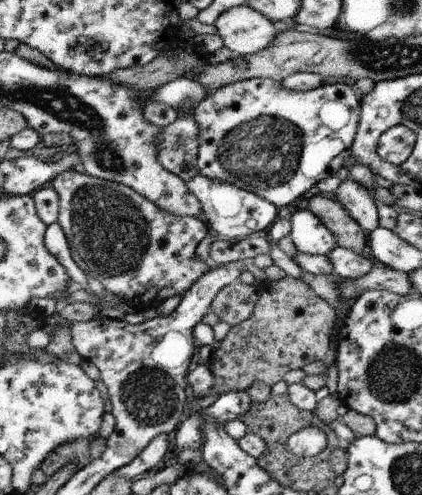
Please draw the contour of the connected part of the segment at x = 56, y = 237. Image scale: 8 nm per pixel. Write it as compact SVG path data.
M56 223L47 226L44 231L43 243L46 252L49 252L49 255L52 255L64 268L70 282L80 284L82 289L90 292L91 288L86 282L85 273L73 262L65 236Z

